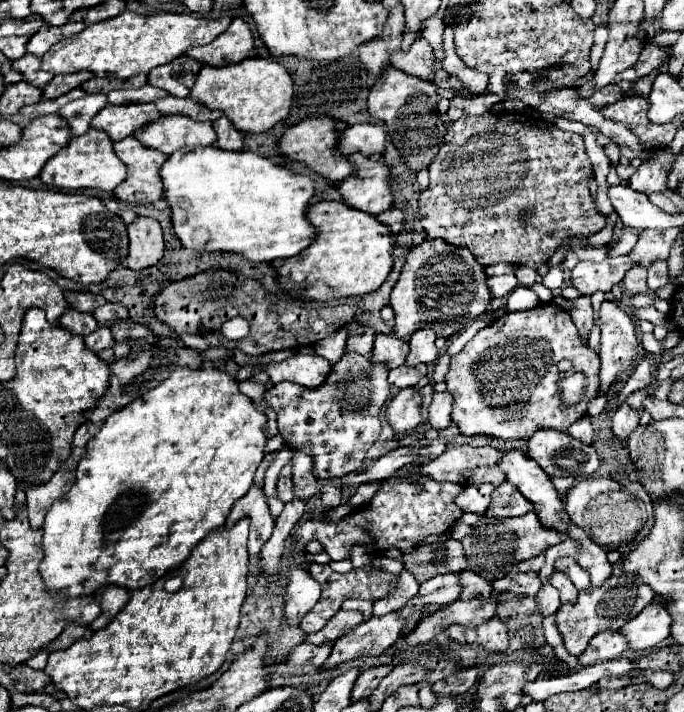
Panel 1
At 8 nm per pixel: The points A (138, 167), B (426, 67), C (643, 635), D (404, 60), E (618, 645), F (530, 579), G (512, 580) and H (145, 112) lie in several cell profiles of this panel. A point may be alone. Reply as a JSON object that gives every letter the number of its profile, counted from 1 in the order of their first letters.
{"A":1,"B":2,"C":3,"D":2,"E":4,"F":5,"G":5,"H":6}

